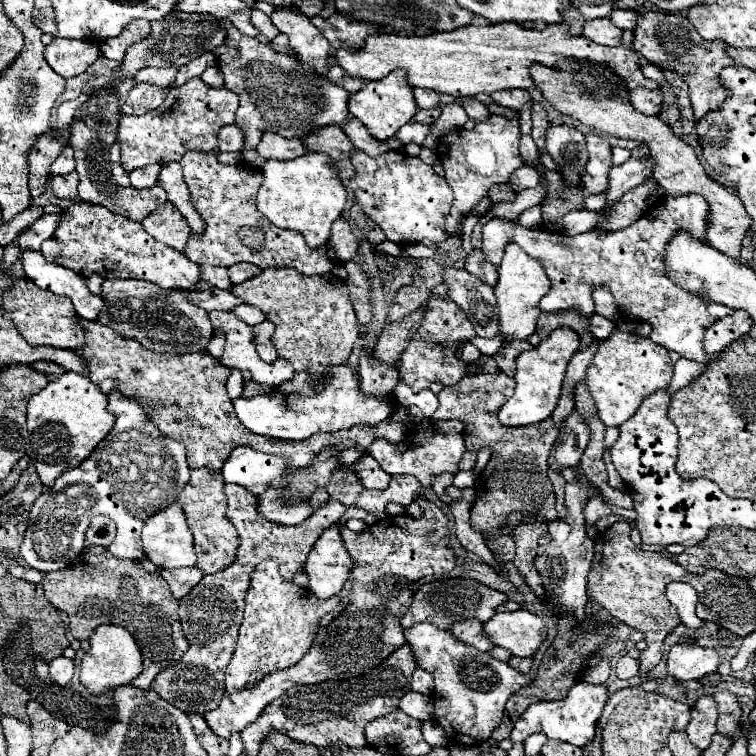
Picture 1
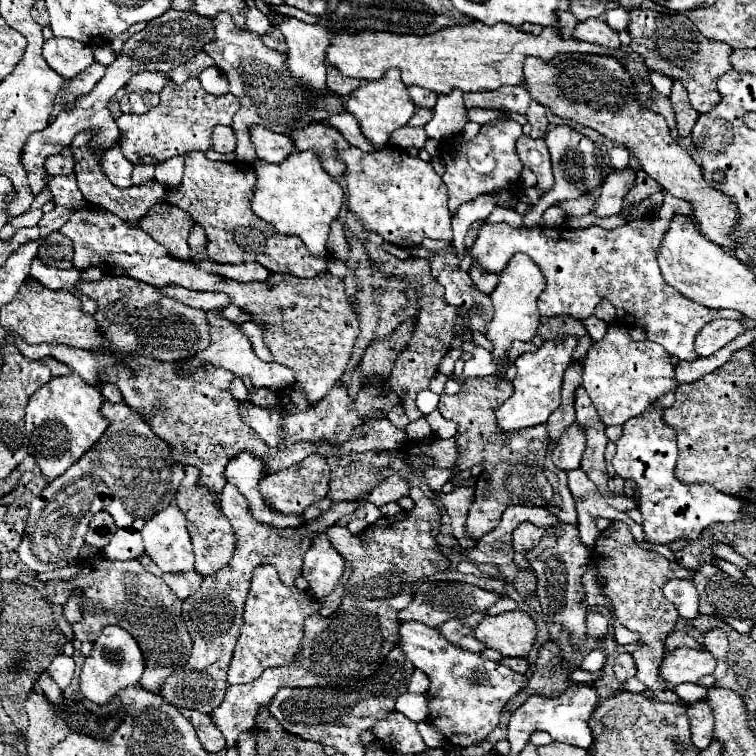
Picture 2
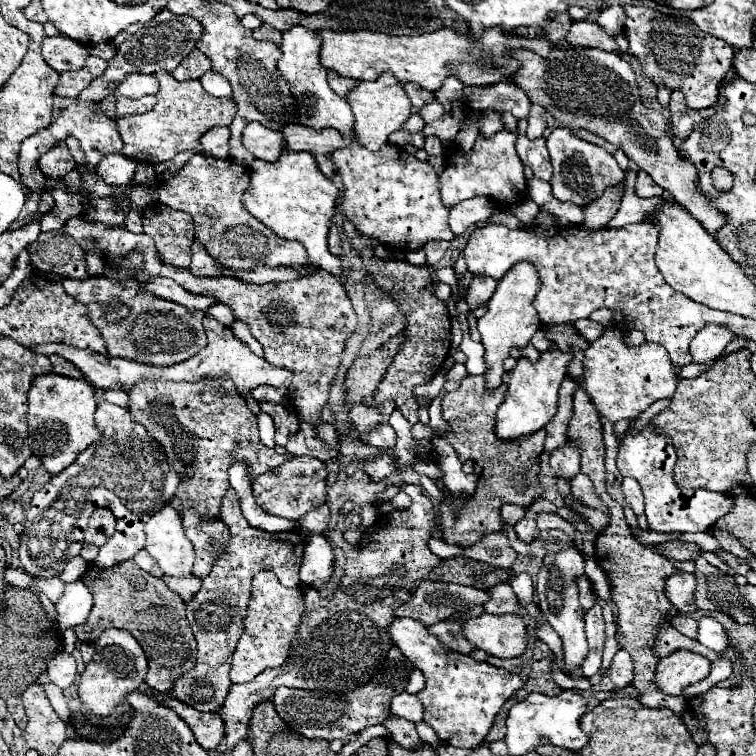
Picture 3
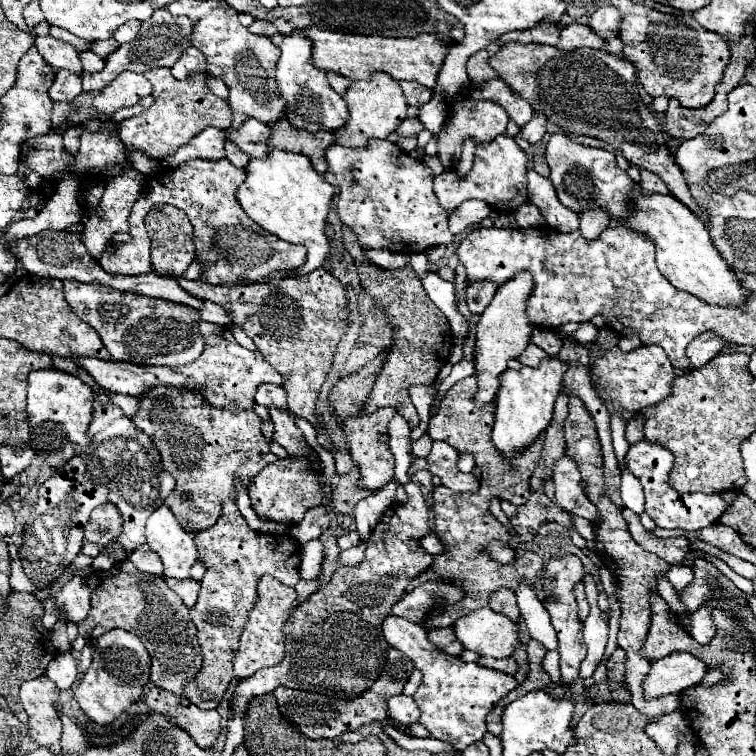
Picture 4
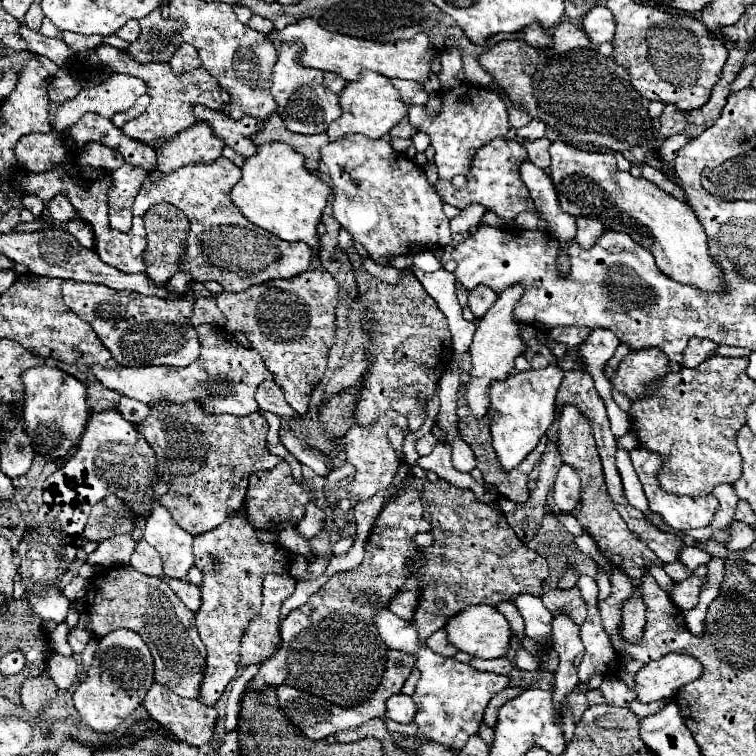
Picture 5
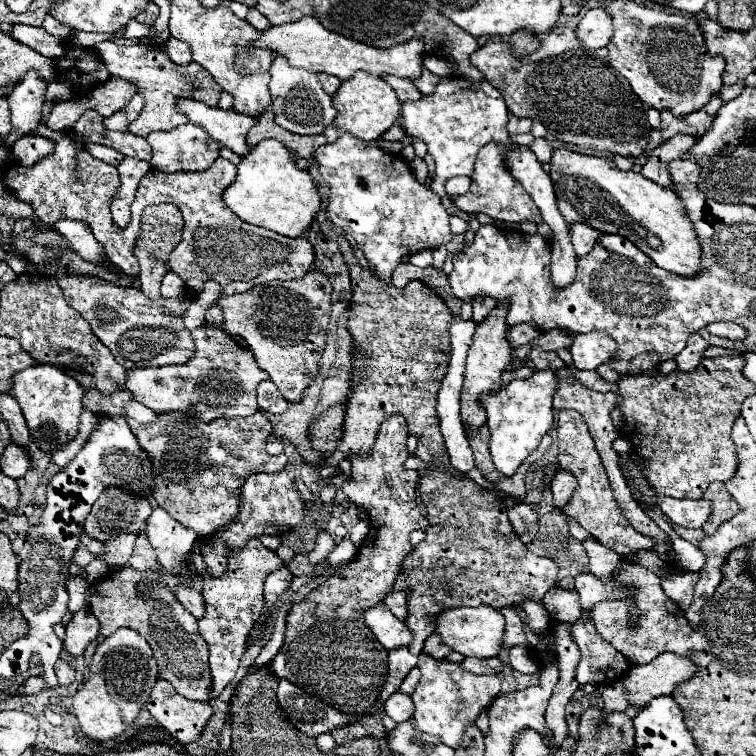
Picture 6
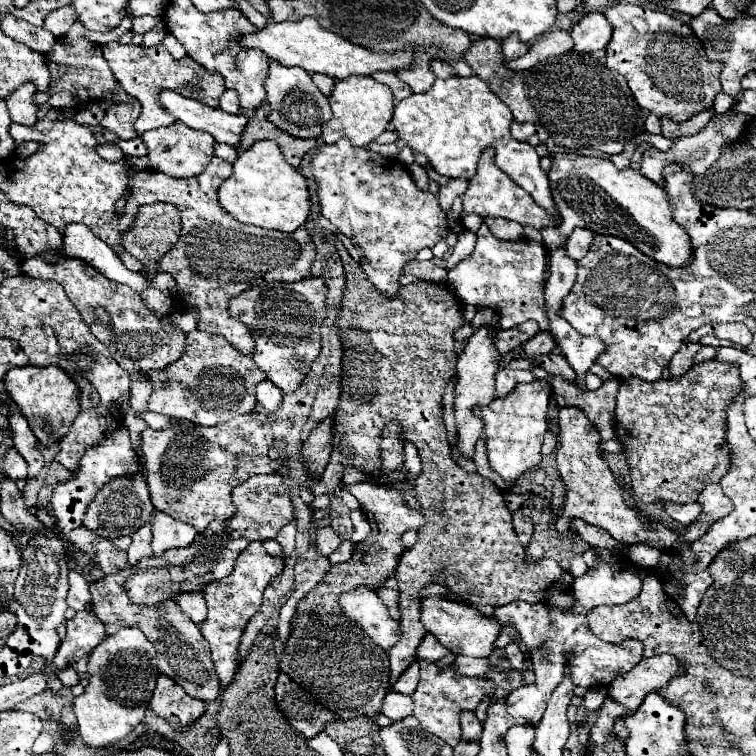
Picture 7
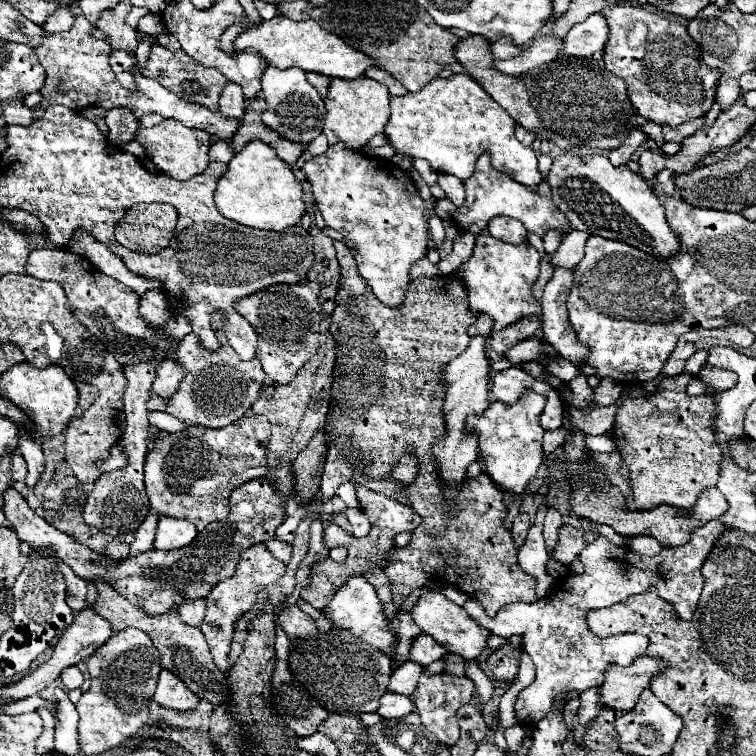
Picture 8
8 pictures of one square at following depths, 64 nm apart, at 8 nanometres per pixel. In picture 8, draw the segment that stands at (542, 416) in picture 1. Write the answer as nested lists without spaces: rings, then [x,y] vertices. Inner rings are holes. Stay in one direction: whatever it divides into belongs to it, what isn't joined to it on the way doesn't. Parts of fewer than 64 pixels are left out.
[[[524,390],[516,404],[492,402],[482,414],[470,416],[470,420],[474,420],[472,426],[476,428],[478,434],[478,450],[486,462],[488,476],[504,492],[522,494],[526,484],[536,476],[542,464],[544,428],[540,426],[540,414],[544,410],[544,404],[546,396],[532,390]]]

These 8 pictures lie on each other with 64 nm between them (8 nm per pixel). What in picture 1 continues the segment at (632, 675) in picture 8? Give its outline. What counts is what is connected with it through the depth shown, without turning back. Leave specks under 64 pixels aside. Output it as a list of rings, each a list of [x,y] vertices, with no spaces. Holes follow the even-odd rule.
[[[696,642],[676,644],[668,652],[668,674],[676,680],[696,680],[716,672],[720,654],[714,648],[702,648]]]

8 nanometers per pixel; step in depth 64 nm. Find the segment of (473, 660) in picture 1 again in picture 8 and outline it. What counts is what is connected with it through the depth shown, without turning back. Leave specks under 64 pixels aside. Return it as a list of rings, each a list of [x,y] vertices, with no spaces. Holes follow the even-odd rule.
[[[354,576],[352,580],[348,580],[348,584],[342,586],[334,594],[330,608],[324,608],[322,612],[332,622],[332,626],[336,626],[340,630],[348,630],[362,642],[368,642],[380,650],[386,650],[388,646],[392,646],[396,642],[396,636],[394,636],[392,628],[388,626],[388,618],[384,616],[384,606],[380,602],[380,598],[376,596],[372,584],[364,576]],[[422,674],[418,688],[414,692],[414,704],[416,704],[416,714],[420,716],[422,724],[438,736],[440,742],[454,746],[460,736],[460,728],[456,722],[456,712],[460,706],[470,704],[474,698],[476,686],[470,678],[458,678],[458,676],[448,676],[448,674]]]

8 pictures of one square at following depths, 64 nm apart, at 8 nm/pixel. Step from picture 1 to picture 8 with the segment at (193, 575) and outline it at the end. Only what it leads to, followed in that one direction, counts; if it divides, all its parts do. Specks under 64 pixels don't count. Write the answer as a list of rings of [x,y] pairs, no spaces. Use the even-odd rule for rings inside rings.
[[[198,598],[198,600],[182,600],[178,604],[178,612],[182,616],[182,620],[190,626],[200,626],[202,620],[204,620],[204,614],[206,614],[206,602],[204,598]]]

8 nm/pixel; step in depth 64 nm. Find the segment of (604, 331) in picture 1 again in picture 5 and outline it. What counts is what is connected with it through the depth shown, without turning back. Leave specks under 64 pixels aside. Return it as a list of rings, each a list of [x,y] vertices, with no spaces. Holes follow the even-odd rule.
[[[560,326],[560,328],[552,328],[548,334],[548,342],[562,342],[568,348],[576,348],[578,344],[582,344],[588,336],[590,336],[590,328],[568,328],[568,326]]]

